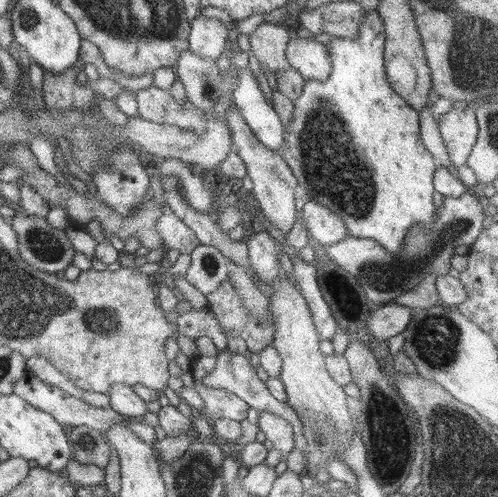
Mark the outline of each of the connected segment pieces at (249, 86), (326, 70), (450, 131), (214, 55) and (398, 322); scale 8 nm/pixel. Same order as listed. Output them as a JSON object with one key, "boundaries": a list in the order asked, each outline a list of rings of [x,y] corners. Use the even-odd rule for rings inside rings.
{"boundaries":[[[[236,67],[238,86],[232,94],[232,102],[252,129],[255,137],[270,150],[279,152],[285,144],[284,123],[273,105],[266,102],[250,67]]],[[[303,33],[294,40],[289,39],[285,55],[291,67],[311,82],[326,82],[332,70],[327,46],[313,37],[304,37]]],[[[468,106],[463,110],[452,107],[436,122],[439,124],[448,156],[453,165],[455,167],[466,165],[479,133],[474,106]]],[[[200,14],[190,23],[189,50],[202,58],[217,60],[226,52],[226,38],[233,26],[224,26],[216,18],[206,18]]],[[[392,302],[371,312],[368,328],[378,341],[387,342],[392,336],[400,334],[412,320],[414,308]]]]}

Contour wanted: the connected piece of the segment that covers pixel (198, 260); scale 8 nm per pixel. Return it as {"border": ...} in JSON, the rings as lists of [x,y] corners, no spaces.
{"border":[[[198,245],[189,255],[191,263],[185,279],[203,295],[214,292],[221,282],[229,278],[229,259],[214,246]]]}

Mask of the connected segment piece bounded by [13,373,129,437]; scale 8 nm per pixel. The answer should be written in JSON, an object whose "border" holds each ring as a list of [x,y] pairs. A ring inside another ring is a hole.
{"border":[[[27,373],[26,376],[15,382],[13,392],[28,402],[28,404],[35,406],[38,410],[51,414],[58,421],[58,424],[67,429],[84,426],[100,431],[100,434],[104,437],[106,431],[110,430],[110,428],[114,426],[114,423],[124,423],[126,425],[129,421],[120,413],[116,412],[111,406],[108,408],[90,406],[87,402],[64,392],[61,388],[42,382],[36,375],[31,373]]]}

